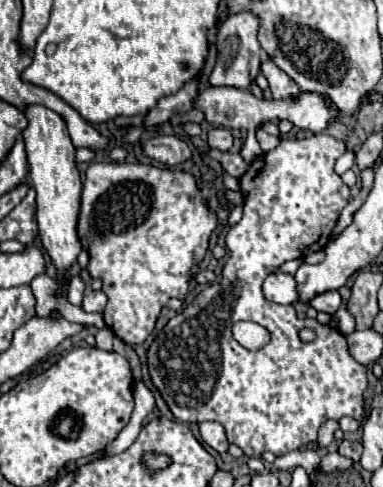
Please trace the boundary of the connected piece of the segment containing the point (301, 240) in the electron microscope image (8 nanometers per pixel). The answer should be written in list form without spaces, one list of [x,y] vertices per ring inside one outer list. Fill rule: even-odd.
[[[313,134],[311,138],[303,138],[303,140],[285,140],[285,138],[283,138],[275,150],[271,150],[271,152],[259,156],[257,160],[253,160],[253,162],[249,164],[245,176],[239,178],[239,188],[241,188],[241,194],[243,194],[243,198],[245,198],[245,200],[243,200],[243,218],[239,220],[239,224],[231,226],[231,230],[229,230],[227,236],[225,236],[225,246],[227,246],[227,250],[229,250],[231,256],[229,256],[227,262],[223,264],[221,278],[219,278],[217,282],[213,282],[211,286],[207,286],[205,290],[201,290],[201,292],[197,294],[197,298],[195,298],[181,314],[173,316],[173,318],[165,324],[165,328],[157,334],[157,338],[153,340],[153,344],[147,348],[147,366],[149,366],[151,380],[153,380],[155,388],[161,392],[161,396],[163,396],[165,404],[169,406],[171,414],[173,414],[177,420],[187,422],[187,424],[189,424],[189,422],[197,422],[197,424],[199,424],[199,422],[205,422],[205,420],[219,422],[219,424],[225,428],[229,442],[231,442],[231,444],[237,444],[249,458],[259,458],[261,452],[265,452],[265,450],[271,450],[275,456],[283,456],[283,454],[287,454],[287,452],[291,452],[291,450],[297,450],[297,448],[301,448],[301,446],[305,446],[305,444],[311,444],[311,442],[317,440],[317,430],[319,430],[319,426],[321,426],[325,420],[329,420],[329,418],[331,418],[331,420],[341,420],[343,416],[351,416],[351,418],[355,418],[355,420],[363,420],[363,412],[365,412],[365,408],[363,408],[363,406],[365,406],[365,402],[363,402],[363,390],[367,388],[367,368],[361,366],[361,364],[357,364],[357,362],[351,358],[351,354],[349,354],[349,350],[347,350],[347,340],[345,340],[345,336],[343,336],[339,330],[331,328],[331,326],[319,324],[317,320],[311,320],[311,318],[301,320],[301,318],[297,318],[297,312],[295,312],[293,306],[273,304],[273,302],[265,300],[265,296],[263,296],[263,292],[261,292],[263,280],[265,280],[271,272],[275,272],[283,262],[293,260],[293,258],[305,258],[309,252],[317,252],[317,250],[325,248],[325,244],[329,242],[331,230],[333,230],[333,226],[335,226],[335,222],[337,222],[341,210],[347,206],[347,202],[349,202],[349,198],[351,198],[351,196],[349,196],[349,186],[343,184],[343,180],[337,176],[337,172],[335,172],[335,168],[333,168],[335,162],[337,162],[337,158],[339,158],[343,152],[347,152],[347,146],[345,146],[343,140],[337,140],[337,138],[329,136],[329,134]],[[239,320],[253,320],[253,322],[265,326],[265,328],[269,330],[269,334],[271,334],[269,344],[267,344],[265,348],[261,348],[261,350],[255,350],[255,352],[243,348],[243,346],[233,338],[233,334],[231,334],[231,326],[233,326],[235,322],[239,322]],[[301,328],[311,328],[311,330],[315,332],[315,340],[313,340],[313,342],[303,342],[303,340],[299,338],[299,330],[301,330]]]

